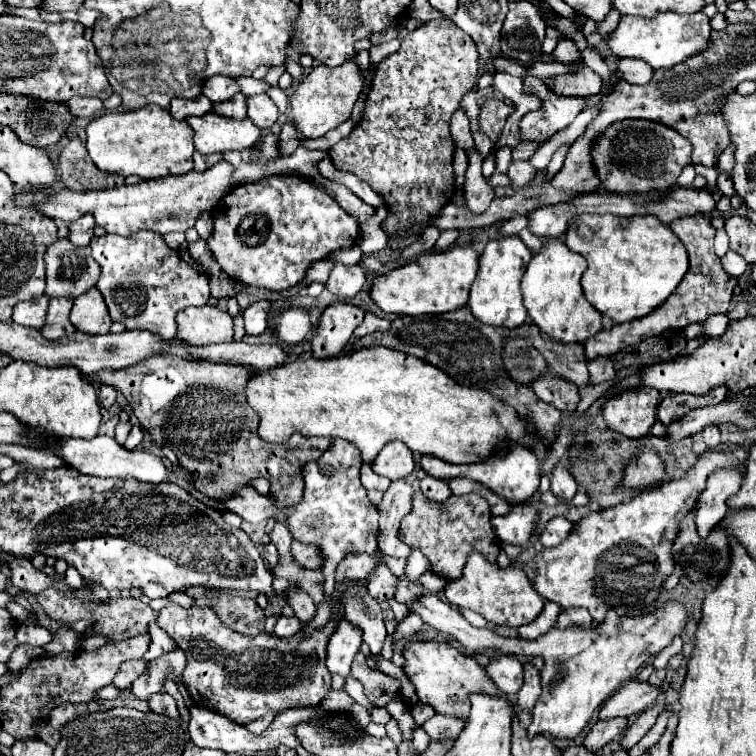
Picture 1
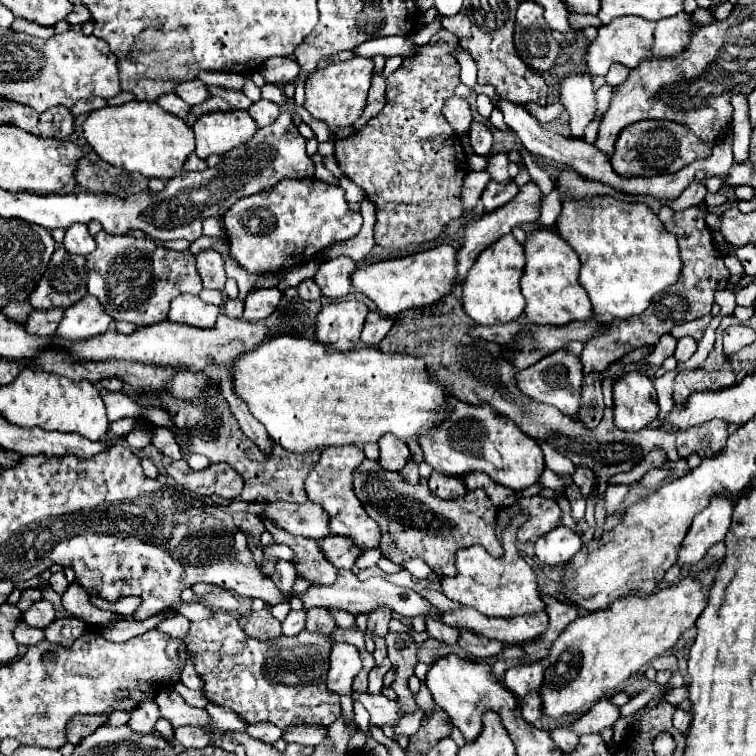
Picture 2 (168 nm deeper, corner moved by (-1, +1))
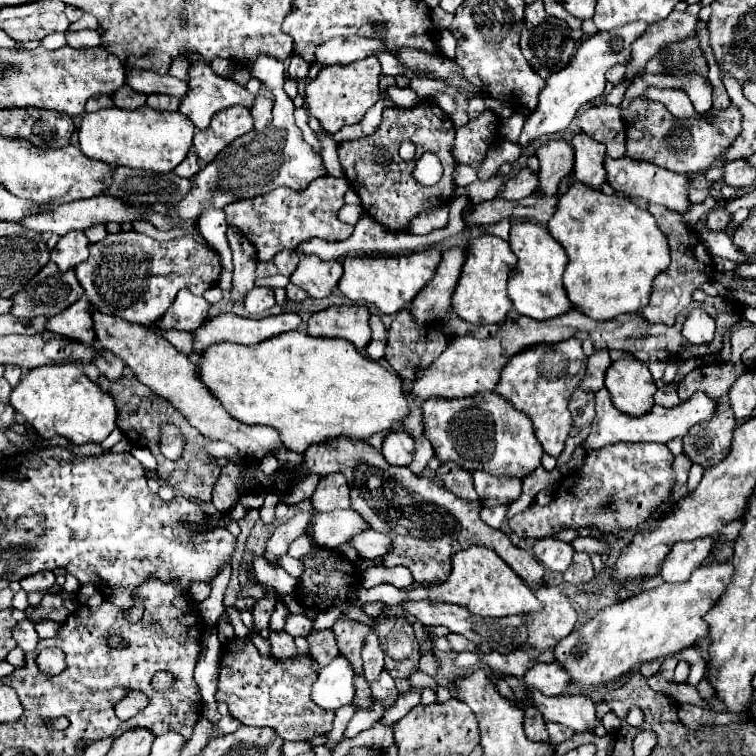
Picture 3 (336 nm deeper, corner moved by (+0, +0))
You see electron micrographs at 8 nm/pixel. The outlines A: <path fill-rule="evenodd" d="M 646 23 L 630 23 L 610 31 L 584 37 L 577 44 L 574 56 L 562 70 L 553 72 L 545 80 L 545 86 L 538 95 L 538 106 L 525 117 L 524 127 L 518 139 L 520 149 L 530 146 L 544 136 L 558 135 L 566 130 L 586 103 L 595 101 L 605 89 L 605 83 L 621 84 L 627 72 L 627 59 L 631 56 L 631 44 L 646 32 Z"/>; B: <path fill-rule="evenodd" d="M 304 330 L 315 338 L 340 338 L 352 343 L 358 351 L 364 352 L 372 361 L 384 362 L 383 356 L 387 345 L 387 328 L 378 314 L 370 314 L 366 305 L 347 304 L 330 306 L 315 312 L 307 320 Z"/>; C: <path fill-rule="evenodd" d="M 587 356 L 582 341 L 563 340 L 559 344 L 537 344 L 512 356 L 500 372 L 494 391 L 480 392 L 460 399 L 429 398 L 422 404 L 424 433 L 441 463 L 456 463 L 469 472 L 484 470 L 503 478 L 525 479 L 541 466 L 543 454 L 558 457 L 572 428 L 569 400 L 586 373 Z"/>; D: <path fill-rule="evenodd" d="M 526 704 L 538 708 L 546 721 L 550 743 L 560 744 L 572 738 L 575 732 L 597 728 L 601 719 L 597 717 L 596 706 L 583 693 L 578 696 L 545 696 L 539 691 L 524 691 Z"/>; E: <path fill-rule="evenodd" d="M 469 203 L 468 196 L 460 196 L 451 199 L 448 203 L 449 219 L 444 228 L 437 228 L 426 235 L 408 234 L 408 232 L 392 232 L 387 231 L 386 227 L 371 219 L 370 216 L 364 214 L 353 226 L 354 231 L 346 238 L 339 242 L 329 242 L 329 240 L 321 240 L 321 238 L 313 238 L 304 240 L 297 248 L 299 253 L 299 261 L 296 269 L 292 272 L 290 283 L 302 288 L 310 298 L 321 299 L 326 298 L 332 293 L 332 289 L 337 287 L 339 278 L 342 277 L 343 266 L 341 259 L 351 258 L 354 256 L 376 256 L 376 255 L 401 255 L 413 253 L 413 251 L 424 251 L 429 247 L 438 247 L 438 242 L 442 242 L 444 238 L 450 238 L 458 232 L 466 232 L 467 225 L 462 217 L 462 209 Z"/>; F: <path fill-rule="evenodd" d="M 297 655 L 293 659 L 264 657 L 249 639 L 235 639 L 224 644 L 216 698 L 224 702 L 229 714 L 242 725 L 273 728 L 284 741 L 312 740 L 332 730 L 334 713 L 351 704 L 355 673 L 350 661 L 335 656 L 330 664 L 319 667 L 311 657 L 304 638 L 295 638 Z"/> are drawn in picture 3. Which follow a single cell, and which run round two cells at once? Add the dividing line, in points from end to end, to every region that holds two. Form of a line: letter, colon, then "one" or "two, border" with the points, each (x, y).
A: two, border (625, 65), (621, 63), (614, 65), (604, 75), (604, 79), (607, 82)
B: two, border (371, 315), (368, 321), (371, 335), (364, 351)
C: two, border (494, 391), (505, 397), (529, 418), (533, 426), (534, 435), (545, 453)
D: two, border (546, 721), (551, 720), (560, 723), (563, 726), (569, 727), (574, 732)
E: two, border (299, 255), (309, 253), (322, 259), (338, 259), (340, 261)
F: two, border (319, 667), (311, 688), (310, 698), (320, 707), (335, 712)

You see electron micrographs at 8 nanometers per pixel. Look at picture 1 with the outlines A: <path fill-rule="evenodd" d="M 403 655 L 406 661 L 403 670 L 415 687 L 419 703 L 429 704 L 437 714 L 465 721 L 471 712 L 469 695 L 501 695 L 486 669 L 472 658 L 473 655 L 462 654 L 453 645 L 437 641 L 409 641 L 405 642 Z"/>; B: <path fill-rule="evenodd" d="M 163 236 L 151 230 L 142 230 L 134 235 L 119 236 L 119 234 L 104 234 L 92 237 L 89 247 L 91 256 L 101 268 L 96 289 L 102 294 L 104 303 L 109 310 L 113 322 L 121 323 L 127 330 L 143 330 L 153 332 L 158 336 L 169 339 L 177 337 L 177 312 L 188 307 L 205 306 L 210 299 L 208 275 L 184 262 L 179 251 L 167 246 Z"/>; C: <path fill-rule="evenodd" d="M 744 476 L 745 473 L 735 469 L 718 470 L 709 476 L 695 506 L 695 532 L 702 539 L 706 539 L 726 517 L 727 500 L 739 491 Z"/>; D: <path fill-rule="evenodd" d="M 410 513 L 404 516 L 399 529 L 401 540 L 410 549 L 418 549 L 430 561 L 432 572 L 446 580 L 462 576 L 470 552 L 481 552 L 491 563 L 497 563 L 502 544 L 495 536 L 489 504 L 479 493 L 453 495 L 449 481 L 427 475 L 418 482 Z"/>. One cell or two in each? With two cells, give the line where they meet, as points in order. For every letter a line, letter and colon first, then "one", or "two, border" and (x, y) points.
A: one
B: one
C: one
D: two, border (418, 488), (429, 499), (434, 499), (438, 502), (445, 501), (453, 495)

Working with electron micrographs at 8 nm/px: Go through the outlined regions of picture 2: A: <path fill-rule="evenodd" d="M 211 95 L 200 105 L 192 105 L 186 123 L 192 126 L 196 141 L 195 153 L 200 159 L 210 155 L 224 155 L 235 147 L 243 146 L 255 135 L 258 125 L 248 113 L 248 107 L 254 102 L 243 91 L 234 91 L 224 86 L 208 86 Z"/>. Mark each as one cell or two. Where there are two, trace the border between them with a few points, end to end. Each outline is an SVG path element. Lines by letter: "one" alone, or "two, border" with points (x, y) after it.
A: two, border (247, 110), (216, 110), (210, 113), (202, 113), (192, 125)

